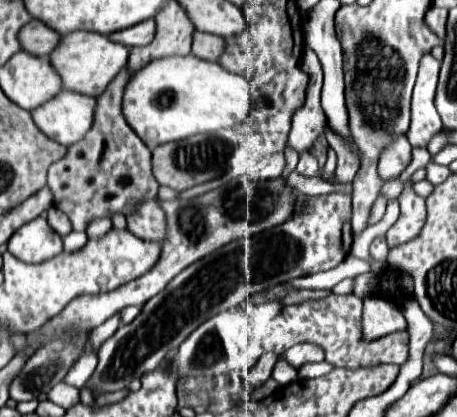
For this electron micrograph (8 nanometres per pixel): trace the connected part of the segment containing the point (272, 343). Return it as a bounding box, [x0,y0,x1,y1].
[263,294,409,368]

